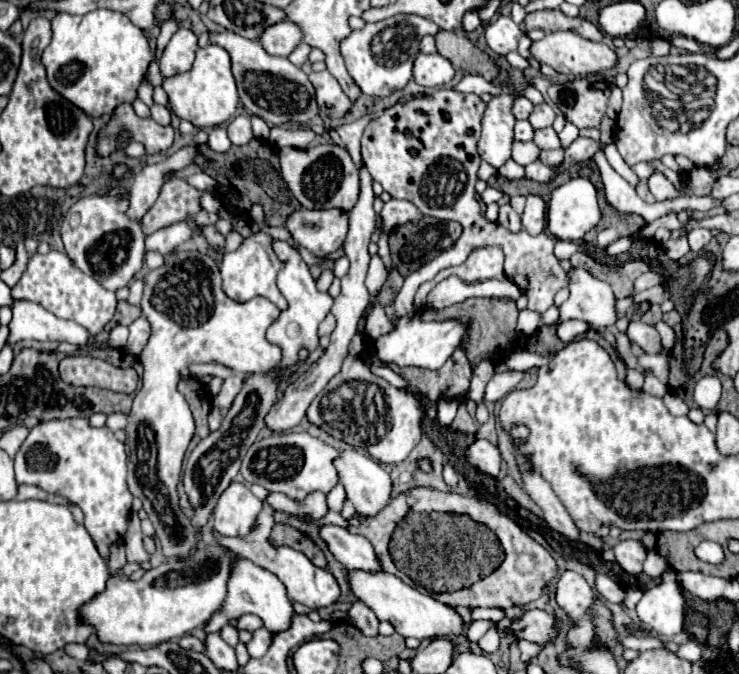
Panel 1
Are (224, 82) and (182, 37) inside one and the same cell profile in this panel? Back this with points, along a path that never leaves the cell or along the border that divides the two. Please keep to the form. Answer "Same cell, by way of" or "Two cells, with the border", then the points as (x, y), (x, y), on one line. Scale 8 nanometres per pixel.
Two cells, with the border (165, 77), (169, 78), (175, 76), (176, 74), (181, 74), (187, 72), (188, 70), (191, 70), (195, 60), (195, 53), (199, 48)

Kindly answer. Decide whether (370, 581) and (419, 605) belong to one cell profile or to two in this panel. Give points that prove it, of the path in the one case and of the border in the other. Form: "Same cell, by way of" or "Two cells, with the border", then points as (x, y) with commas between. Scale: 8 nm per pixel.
Same cell, by way of (395, 594)

